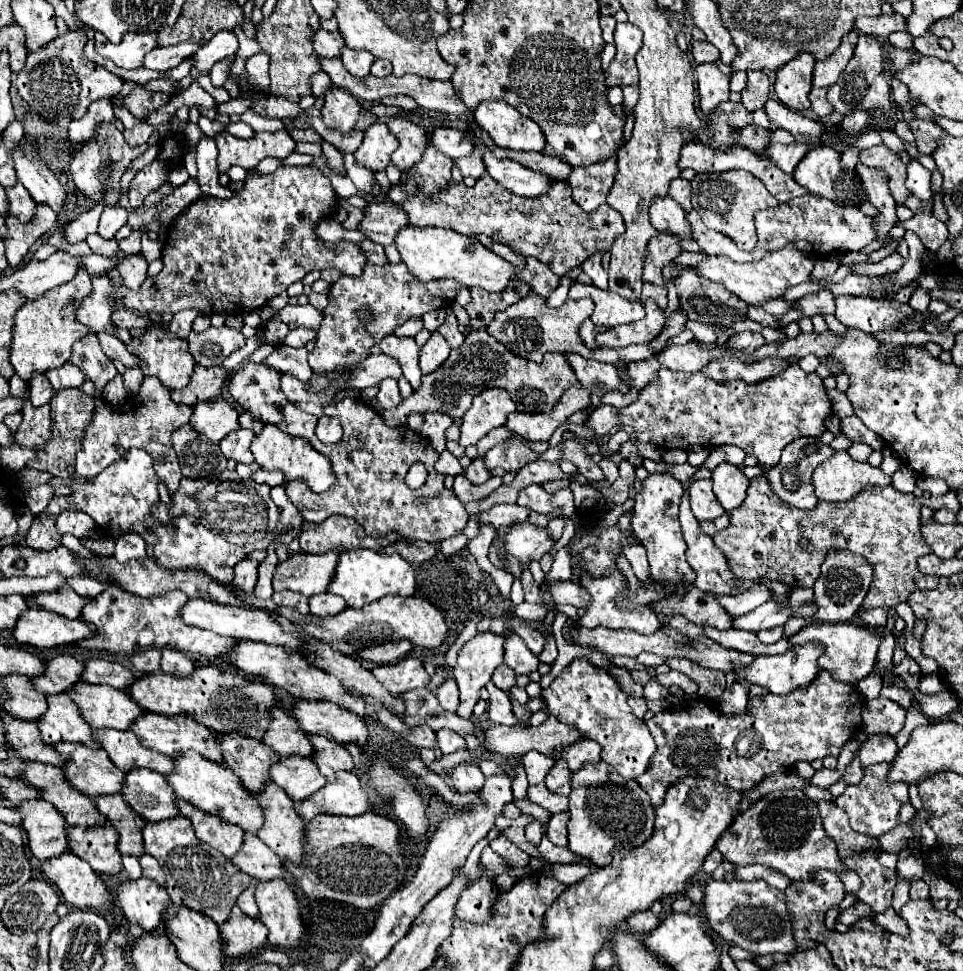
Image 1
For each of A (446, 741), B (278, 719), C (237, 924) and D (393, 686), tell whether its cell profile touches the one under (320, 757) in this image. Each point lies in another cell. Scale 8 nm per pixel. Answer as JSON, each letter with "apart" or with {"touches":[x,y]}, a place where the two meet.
{"A":"apart","B":{"touches":[311,745]},"C":"apart","D":"apart"}

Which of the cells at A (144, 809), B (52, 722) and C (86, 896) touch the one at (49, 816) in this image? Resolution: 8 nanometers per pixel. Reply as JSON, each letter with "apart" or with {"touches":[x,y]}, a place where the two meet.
{"A":"apart","B":"apart","C":{"touches":[56,856]}}

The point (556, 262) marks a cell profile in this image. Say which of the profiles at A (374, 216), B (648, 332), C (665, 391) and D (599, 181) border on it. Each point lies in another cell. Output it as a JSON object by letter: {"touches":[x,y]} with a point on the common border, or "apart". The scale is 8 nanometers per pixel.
{"A":{"touches":[404,212]},"B":"apart","C":"apart","D":{"touches":[579,205]}}

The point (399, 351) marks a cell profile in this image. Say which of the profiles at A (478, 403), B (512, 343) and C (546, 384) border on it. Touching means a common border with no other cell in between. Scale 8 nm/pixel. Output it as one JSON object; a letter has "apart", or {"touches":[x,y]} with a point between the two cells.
{"A":"apart","B":"apart","C":{"touches":[419,384]}}

